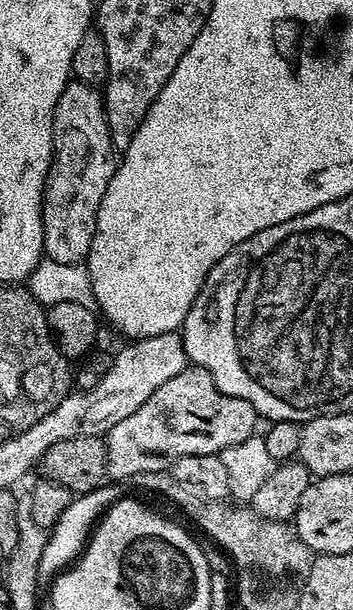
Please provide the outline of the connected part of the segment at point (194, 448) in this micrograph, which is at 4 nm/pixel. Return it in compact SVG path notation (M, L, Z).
M189 367L184 369L174 379L162 383L134 415L114 423L106 435L104 446L108 456L108 475L112 479L130 479L139 473L154 471L159 473L167 470L170 465L169 459L175 459L182 455L210 455L220 454L226 447L234 447L234 443L242 443L242 439L253 436L257 432L256 421L258 414L246 399L234 399L222 391L214 383L210 371Z

